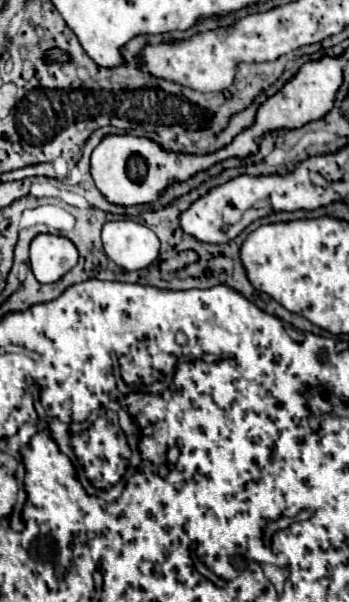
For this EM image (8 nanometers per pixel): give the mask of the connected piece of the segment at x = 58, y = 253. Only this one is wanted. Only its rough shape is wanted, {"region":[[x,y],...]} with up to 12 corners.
{"region":[[36,235],[30,269],[42,283],[54,281],[54,257],[70,257],[70,239]]}

